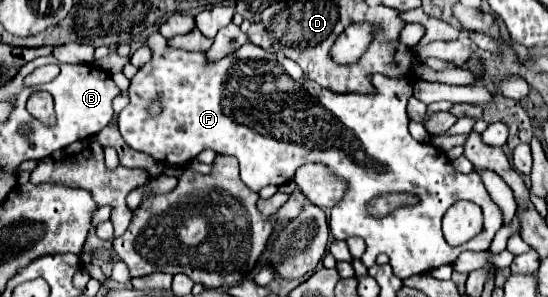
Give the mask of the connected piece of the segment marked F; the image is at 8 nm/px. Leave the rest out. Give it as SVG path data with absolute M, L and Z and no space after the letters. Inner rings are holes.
M156 32L148 38L148 46L154 56L148 64L144 64L136 76L130 80L130 104L120 112L118 126L126 144L134 150L140 150L152 156L156 162L164 162L170 166L186 166L194 160L202 150L212 148L218 154L232 154L240 162L242 182L252 190L260 192L266 186L282 186L292 180L298 166L306 162L324 162L328 168L348 180L348 194L330 210L330 232L336 240L346 240L350 236L360 236L366 240L366 254L362 254L362 262L366 268L374 266L376 256L380 252L390 256L390 266L394 274L404 280L414 274L422 274L434 270L442 264L454 264L460 252L464 250L488 250L494 234L502 228L502 210L486 192L480 176L476 172L460 174L450 164L448 156L434 148L428 142L416 142L408 132L408 114L406 104L412 96L412 80L410 78L388 78L376 74L374 92L370 94L336 94L332 90L320 88L316 82L304 78L300 66L284 54L264 50L254 44L244 44L232 58L224 58L216 62L216 66L204 66L202 52L186 52L170 48L168 42ZM152 100L162 102L162 114L150 116L148 104ZM384 194L416 194L420 198L418 204L400 206L388 216L374 218L368 214L366 206L374 196ZM458 200L472 200L484 212L484 228L478 236L474 236L468 244L458 248L446 244L440 222L446 210Z

